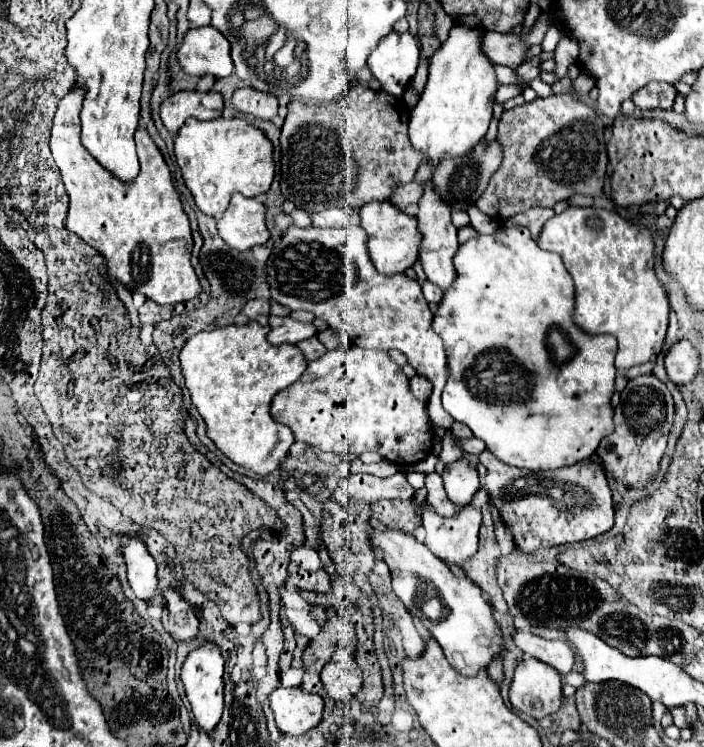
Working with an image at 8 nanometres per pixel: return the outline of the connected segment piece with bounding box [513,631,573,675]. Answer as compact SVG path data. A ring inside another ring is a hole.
M517 631L513 635L513 639L525 655L535 657L535 659L555 667L561 675L565 675L573 669L573 651L563 641L549 641L539 635L523 633L523 631Z

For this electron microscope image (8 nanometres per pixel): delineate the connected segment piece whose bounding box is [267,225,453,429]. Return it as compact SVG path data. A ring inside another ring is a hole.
M359 225L341 229L289 227L267 261L267 281L271 287L273 301L289 307L291 311L305 309L315 313L315 317L325 319L329 327L339 331L343 335L343 341L353 341L357 347L365 349L399 349L407 357L409 365L413 365L419 375L427 377L433 383L433 393L427 401L433 425L451 429L453 417L441 405L441 393L449 377L447 355L441 337L431 329L433 313L429 311L429 305L421 293L421 285L415 279L409 279L405 273L397 273L391 277L377 273L367 249L367 233Z

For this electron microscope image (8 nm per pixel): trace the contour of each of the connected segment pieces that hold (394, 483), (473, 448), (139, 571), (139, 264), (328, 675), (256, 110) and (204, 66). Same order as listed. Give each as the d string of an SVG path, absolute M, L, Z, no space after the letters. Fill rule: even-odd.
M395 473L391 477L379 479L375 475L349 475L343 481L345 489L353 497L361 497L365 501L379 501L379 499L411 499L415 489L407 483L405 473Z
M471 437L471 439L463 439L461 441L461 447L465 449L465 453L483 453L487 447L485 447L485 443L481 441L481 439L477 439L477 437Z
M123 535L121 555L127 565L127 579L133 593L139 599L149 601L157 589L157 567L147 545L137 535Z
M75 85L59 101L49 141L69 195L69 229L81 235L107 259L109 275L125 283L129 291L145 287L145 297L159 305L195 299L201 293L201 285L191 265L191 227L161 151L149 133L139 127L135 131L135 141L141 171L131 183L119 181L113 173L103 169L81 143L79 111L83 99L85 87Z
M349 659L345 663L327 663L321 671L321 681L325 685L327 695L335 701L355 695L363 687L361 669L355 659Z
M241 87L235 91L233 95L233 105L241 111L241 113L249 113L261 119L275 119L277 117L277 97L257 91L253 87Z
M211 25L189 29L179 49L179 61L187 75L213 75L217 79L233 73L233 61L229 55L229 41Z

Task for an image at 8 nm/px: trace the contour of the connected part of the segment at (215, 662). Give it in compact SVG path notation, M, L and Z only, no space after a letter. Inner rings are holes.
M207 641L207 643L201 643L199 647L195 647L183 663L181 681L185 685L187 699L191 703L195 721L197 721L199 729L203 729L203 731L211 731L217 725L217 721L221 719L221 713L223 713L223 671L225 671L225 659L221 655L219 645L213 641Z

